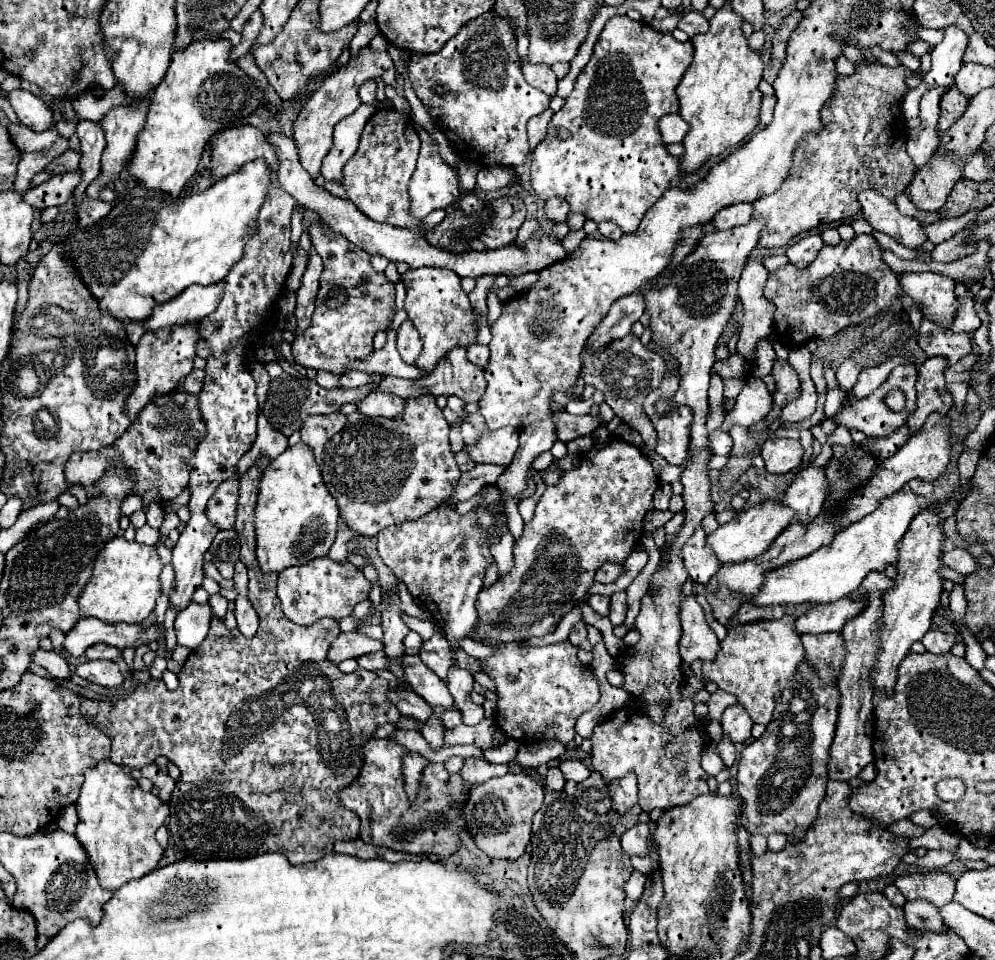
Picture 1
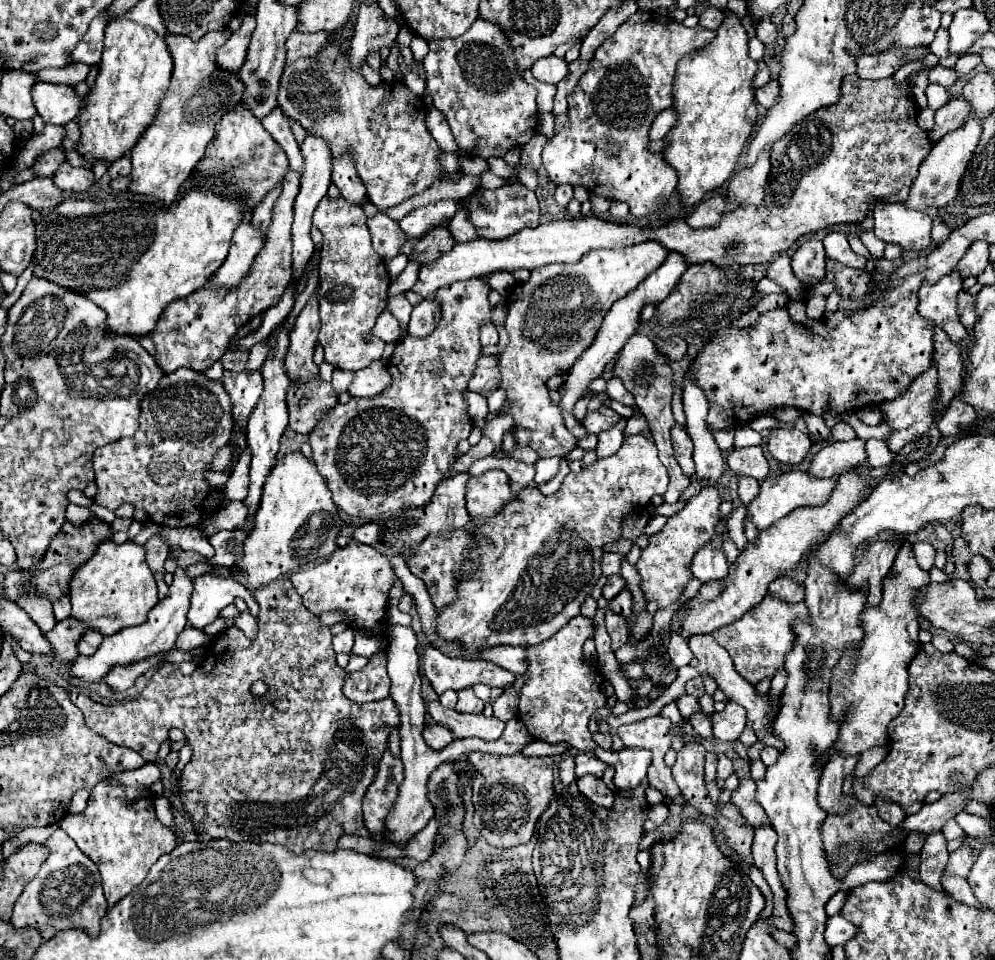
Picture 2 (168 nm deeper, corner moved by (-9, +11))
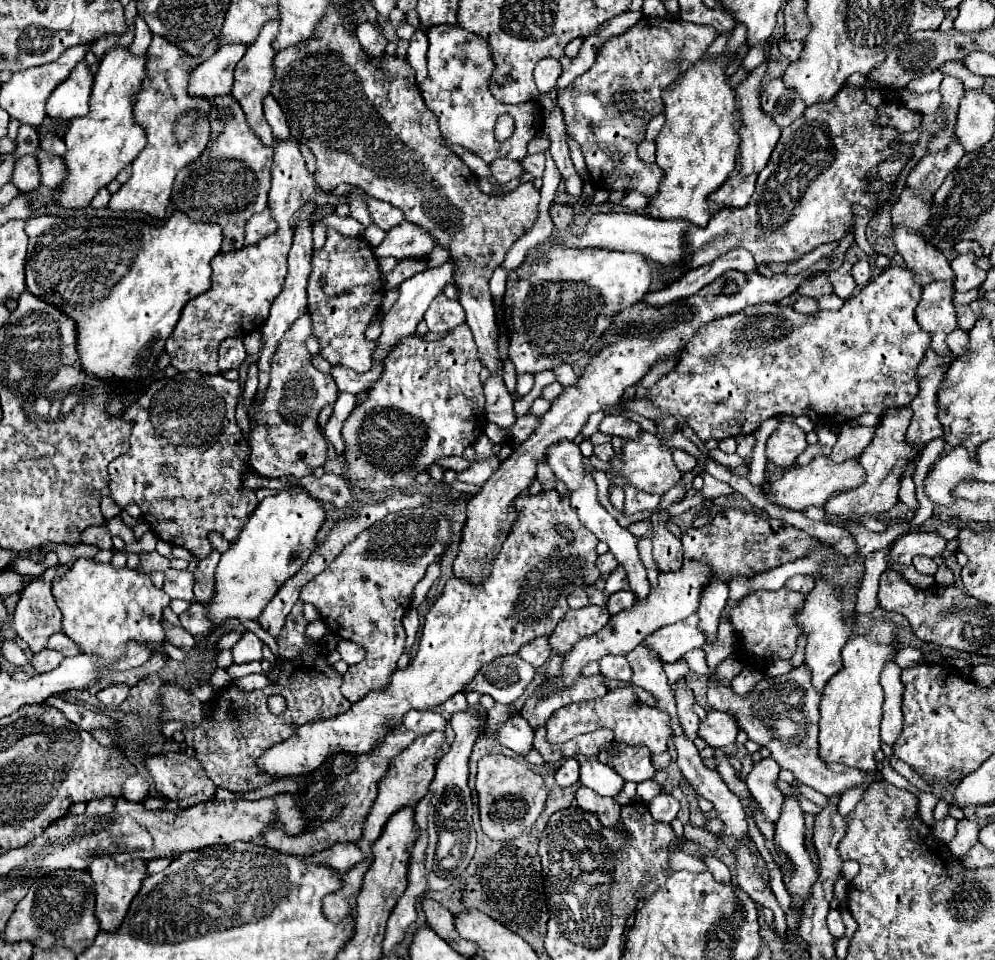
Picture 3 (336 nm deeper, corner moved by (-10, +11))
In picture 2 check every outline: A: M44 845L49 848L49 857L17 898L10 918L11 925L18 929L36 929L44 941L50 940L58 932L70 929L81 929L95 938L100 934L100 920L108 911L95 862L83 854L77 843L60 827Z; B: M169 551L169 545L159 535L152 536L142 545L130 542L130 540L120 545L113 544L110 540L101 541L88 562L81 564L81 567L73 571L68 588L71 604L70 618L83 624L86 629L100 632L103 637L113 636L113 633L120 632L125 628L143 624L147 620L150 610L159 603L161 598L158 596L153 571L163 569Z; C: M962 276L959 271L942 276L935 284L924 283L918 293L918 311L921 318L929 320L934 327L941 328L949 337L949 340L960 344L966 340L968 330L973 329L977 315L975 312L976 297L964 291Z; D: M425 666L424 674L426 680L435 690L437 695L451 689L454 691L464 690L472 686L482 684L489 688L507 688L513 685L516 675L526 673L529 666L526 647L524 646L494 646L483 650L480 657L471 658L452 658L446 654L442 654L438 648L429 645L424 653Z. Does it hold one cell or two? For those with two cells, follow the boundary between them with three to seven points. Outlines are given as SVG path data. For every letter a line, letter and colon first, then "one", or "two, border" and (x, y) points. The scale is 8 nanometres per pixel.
A: one
B: two, border (142, 545), (144, 549), (144, 562), (152, 571)
C: two, border (962, 289), (956, 297), (956, 312), (958, 319), (968, 329)
D: two, border (479, 658), (493, 661), (515, 675)

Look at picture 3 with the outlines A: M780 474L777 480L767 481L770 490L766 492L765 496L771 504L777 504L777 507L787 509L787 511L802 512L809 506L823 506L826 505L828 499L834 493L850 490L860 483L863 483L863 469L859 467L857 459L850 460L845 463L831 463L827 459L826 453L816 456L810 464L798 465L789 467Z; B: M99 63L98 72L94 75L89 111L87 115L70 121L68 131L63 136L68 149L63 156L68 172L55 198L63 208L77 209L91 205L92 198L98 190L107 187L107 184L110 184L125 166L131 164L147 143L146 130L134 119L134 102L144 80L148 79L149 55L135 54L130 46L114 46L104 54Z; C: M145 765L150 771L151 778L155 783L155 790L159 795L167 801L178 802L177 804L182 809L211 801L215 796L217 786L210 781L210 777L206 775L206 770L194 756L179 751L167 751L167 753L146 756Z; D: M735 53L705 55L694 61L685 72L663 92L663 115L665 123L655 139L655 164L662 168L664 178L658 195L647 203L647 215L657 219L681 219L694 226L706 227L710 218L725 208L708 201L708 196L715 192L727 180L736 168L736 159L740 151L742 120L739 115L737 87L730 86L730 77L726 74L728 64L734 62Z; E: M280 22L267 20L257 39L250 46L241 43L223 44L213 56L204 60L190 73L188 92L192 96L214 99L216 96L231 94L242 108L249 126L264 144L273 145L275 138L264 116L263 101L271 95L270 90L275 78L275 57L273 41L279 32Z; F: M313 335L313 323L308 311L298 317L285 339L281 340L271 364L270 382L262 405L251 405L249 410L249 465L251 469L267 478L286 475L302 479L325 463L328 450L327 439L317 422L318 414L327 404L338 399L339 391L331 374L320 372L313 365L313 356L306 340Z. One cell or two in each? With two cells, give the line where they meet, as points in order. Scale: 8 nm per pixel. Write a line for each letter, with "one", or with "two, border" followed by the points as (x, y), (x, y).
A: one
B: one
C: one
D: one
E: two, border (247, 46), (243, 56), (233, 69), (231, 93)
F: one

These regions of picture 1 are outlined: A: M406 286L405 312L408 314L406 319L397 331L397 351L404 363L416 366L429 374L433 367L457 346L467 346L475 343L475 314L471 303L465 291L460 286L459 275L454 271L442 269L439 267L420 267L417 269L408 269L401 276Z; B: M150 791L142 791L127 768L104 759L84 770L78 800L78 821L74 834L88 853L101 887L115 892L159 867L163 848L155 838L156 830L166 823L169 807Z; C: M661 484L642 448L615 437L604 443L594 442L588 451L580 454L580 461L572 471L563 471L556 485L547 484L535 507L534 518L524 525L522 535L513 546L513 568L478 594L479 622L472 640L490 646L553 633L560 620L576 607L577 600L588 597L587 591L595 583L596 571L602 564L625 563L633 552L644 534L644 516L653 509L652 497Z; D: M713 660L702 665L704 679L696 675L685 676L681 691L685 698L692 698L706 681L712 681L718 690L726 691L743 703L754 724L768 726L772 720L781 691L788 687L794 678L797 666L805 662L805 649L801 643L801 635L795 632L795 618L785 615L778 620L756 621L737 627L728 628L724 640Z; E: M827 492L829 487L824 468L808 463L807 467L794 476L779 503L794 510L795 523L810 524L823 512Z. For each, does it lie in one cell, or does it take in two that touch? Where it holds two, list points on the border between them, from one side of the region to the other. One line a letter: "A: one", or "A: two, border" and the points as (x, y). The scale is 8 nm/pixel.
A: two, border (409, 318), (418, 332), (422, 343), (422, 349), (414, 363), (415, 365)
B: one
C: one
D: one
E: one

